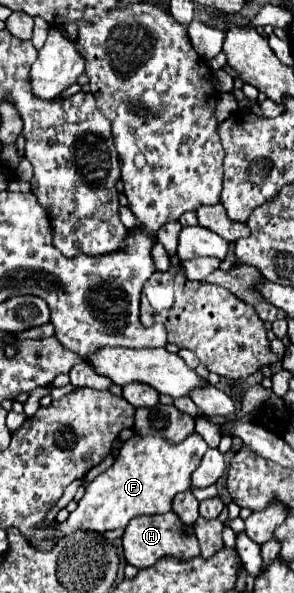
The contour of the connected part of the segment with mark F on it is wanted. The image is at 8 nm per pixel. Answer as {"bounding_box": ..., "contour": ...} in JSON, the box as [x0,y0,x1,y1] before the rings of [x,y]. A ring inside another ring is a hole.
{"bounding_box":[58,432,206,536],"contour":[[[196,432],[180,444],[164,438],[132,436],[120,446],[114,464],[100,476],[96,476],[94,482],[86,488],[86,494],[78,502],[78,508],[70,514],[66,522],[58,524],[58,530],[64,536],[70,536],[76,530],[108,532],[116,528],[126,528],[132,518],[142,514],[170,512],[174,496],[190,490],[192,472],[202,462],[204,452],[206,442]]]}

